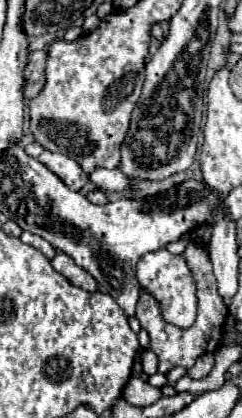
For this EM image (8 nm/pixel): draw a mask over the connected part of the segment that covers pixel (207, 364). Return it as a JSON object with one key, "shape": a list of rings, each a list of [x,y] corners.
{"shape":[[[207,353],[207,355],[201,355],[197,359],[197,363],[189,369],[187,375],[191,379],[203,379],[203,377],[207,377],[211,373],[211,369],[213,369],[213,353]]]}

